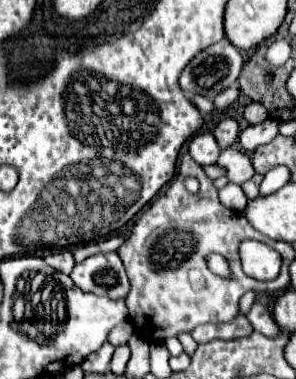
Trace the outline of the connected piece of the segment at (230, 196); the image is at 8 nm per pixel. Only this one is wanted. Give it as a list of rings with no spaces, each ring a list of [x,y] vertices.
[[[228,183],[226,187],[220,189],[220,203],[230,207],[230,209],[234,209],[234,211],[238,211],[238,213],[242,213],[246,203],[248,203],[248,199],[246,199],[246,195],[244,195],[240,185]]]

